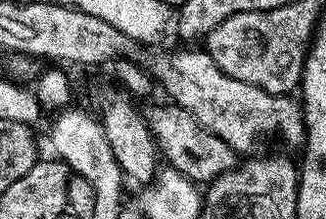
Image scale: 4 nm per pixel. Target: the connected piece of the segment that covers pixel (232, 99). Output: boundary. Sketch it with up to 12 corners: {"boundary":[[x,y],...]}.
{"boundary":[[182,47],[148,68],[160,89],[235,154],[275,133],[306,143],[293,96],[232,79]]}

